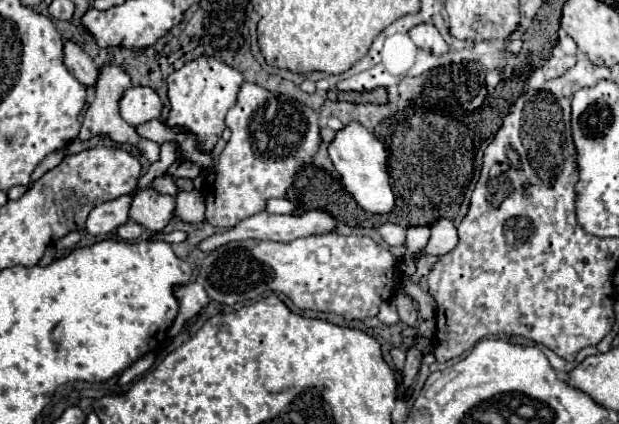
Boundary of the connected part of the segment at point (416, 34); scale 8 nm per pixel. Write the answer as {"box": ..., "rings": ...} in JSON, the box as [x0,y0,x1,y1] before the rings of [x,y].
{"box":[409,24,449,54],"rings":[[[419,24],[415,26],[411,32],[409,32],[411,40],[421,48],[421,50],[427,50],[431,54],[447,54],[449,52],[449,46],[447,42],[443,40],[443,36],[439,34],[439,30],[431,24]]]}

